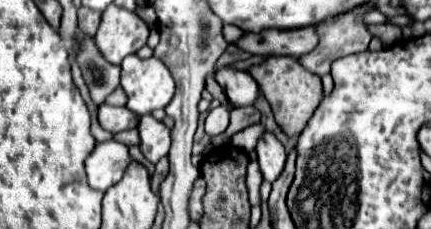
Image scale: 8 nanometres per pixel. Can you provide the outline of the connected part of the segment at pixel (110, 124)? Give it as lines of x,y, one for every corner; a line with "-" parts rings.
101,105
99,107
99,123
105,131
119,133
127,129
135,129
139,125
137,115
129,111
127,107
111,107
111,105

